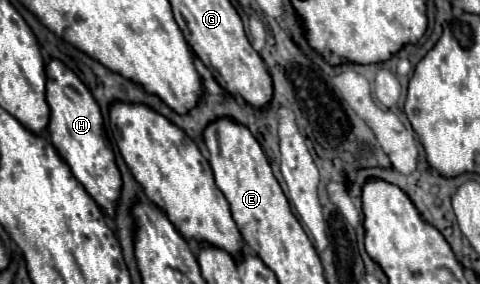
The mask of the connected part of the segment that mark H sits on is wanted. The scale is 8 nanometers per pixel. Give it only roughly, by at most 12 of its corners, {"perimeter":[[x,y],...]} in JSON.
{"perimeter":[[47,65],[49,137],[71,173],[115,217],[121,173],[93,95]]}

